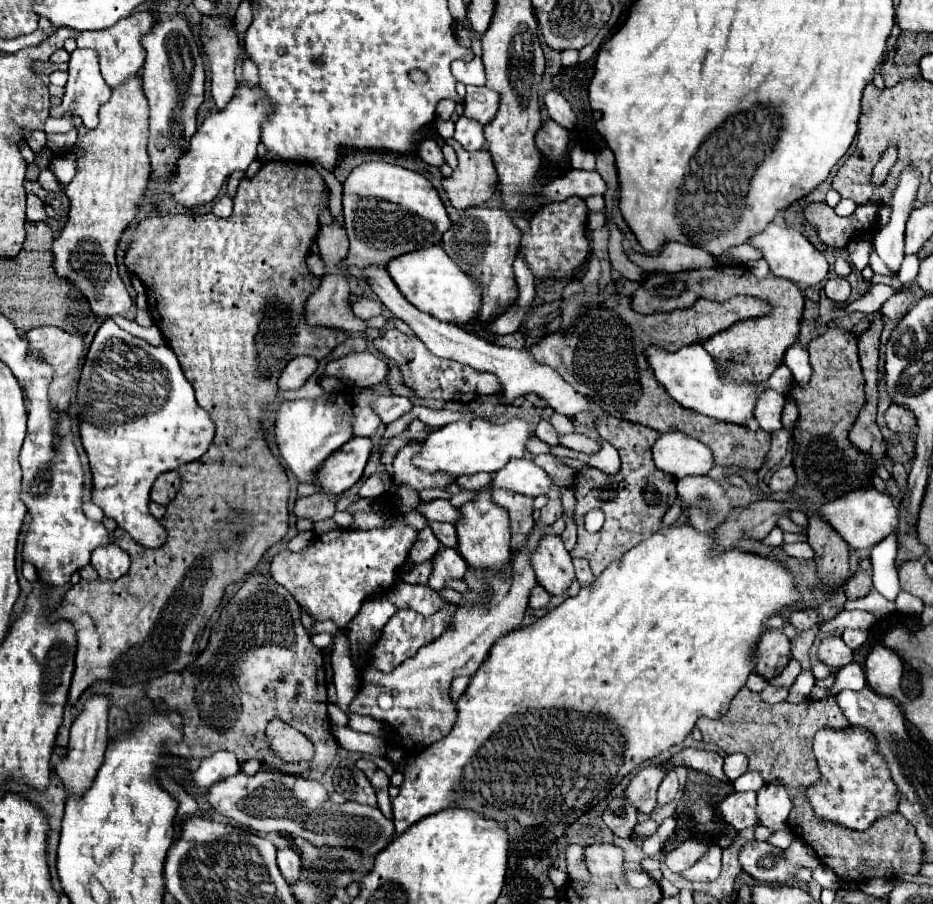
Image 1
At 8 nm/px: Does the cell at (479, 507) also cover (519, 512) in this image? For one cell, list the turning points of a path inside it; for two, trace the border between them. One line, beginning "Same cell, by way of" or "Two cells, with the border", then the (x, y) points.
Two cells, with the border (493, 489), (493, 499), (500, 506), (505, 507), (505, 509), (509, 512), (511, 524), (511, 551)

